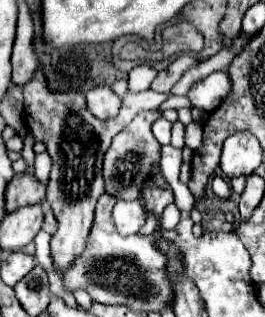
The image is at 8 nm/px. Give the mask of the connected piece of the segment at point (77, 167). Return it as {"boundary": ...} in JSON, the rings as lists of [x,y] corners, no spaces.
{"boundary":[[[246,35],[238,37],[232,45],[224,47],[220,53],[214,57],[190,67],[180,81],[172,87],[170,93],[156,93],[152,89],[140,91],[140,93],[126,93],[122,99],[120,113],[112,119],[96,119],[88,109],[86,109],[86,97],[80,91],[70,91],[70,93],[60,93],[60,91],[50,91],[46,87],[46,75],[44,69],[36,69],[34,77],[24,83],[24,113],[26,113],[26,125],[36,137],[36,141],[44,141],[48,147],[48,153],[54,161],[52,175],[48,181],[48,191],[46,191],[46,201],[52,205],[52,211],[58,219],[58,231],[54,233],[50,247],[52,247],[52,259],[56,271],[64,271],[76,255],[84,249],[84,243],[88,239],[90,227],[92,227],[92,217],[94,217],[94,205],[98,197],[104,193],[104,179],[102,179],[102,159],[104,153],[116,133],[132,121],[132,117],[140,109],[158,109],[164,103],[164,97],[170,95],[186,95],[190,85],[206,75],[210,75],[216,69],[226,69],[232,61],[232,57],[244,47],[248,41]]]}

